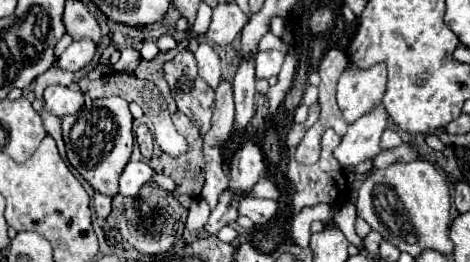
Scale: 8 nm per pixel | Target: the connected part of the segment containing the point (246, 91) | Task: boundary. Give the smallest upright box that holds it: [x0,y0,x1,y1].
[232,55,254,131]

